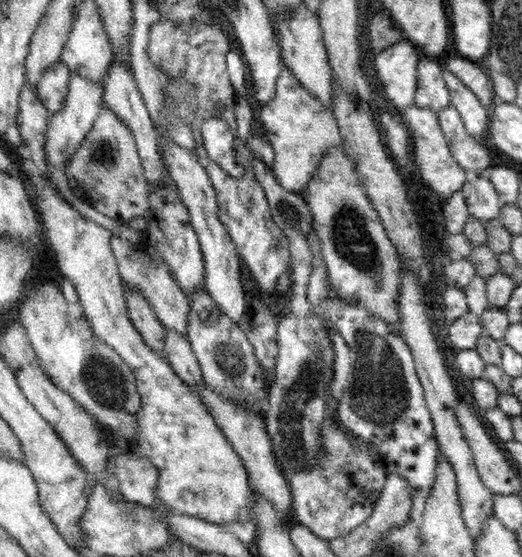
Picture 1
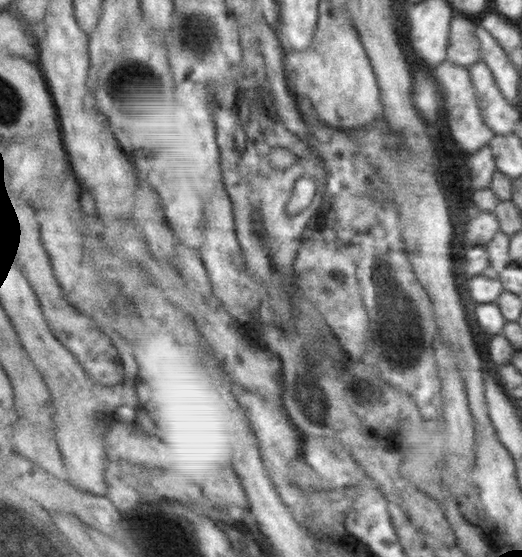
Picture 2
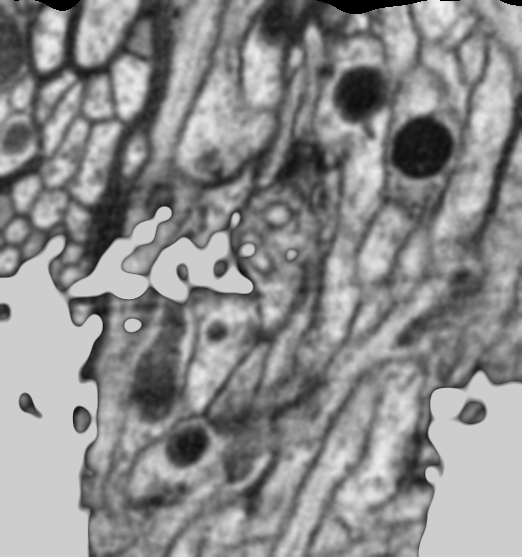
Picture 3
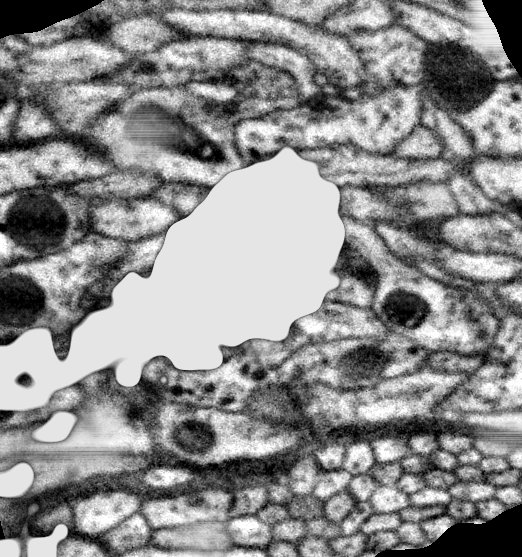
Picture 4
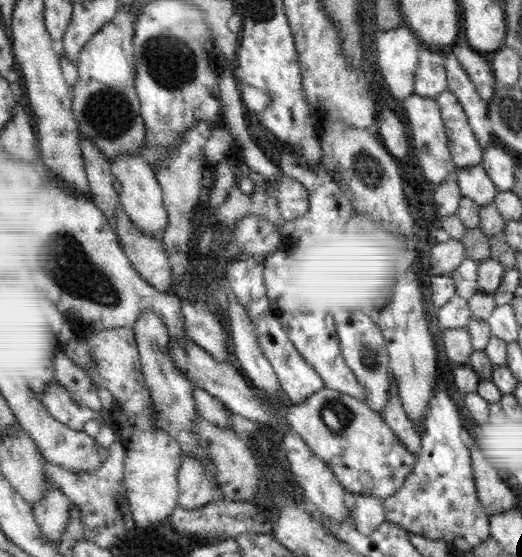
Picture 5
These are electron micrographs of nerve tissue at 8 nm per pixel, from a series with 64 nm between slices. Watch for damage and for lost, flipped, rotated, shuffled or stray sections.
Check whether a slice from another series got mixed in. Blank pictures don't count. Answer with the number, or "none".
none

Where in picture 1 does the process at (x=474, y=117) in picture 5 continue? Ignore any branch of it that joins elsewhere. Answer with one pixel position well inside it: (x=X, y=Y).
(x=475, y=117)

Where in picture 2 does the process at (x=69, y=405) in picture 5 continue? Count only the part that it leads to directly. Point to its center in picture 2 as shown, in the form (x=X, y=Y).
(x=81, y=409)

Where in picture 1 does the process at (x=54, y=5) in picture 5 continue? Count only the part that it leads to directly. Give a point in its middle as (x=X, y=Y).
(x=52, y=90)

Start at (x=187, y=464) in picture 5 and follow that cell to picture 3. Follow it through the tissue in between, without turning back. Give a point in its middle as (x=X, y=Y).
(x=331, y=537)

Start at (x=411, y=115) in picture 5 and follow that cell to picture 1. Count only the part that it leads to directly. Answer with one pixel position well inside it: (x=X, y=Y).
(x=441, y=174)

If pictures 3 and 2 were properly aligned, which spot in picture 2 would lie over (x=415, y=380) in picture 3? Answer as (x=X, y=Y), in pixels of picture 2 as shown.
(x=139, y=322)

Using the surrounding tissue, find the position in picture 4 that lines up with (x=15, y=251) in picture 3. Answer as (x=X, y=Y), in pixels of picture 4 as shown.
(x=301, y=547)

